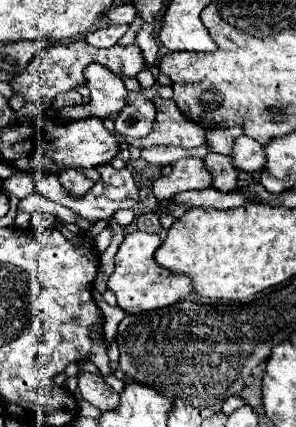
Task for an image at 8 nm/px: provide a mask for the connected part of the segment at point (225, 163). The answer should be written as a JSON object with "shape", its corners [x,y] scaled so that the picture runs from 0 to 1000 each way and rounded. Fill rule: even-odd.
{"shape":[[[703,361],[689,370],[689,389],[716,407],[716,440],[743,450],[784,450],[804,431],[804,398],[777,389],[777,365],[750,361]]]}

